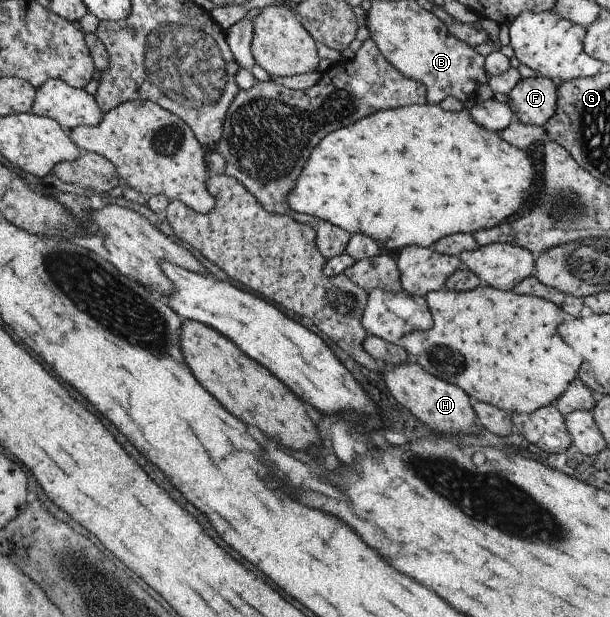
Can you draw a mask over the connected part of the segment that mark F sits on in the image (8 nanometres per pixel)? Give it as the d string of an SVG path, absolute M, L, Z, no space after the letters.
M542 74L534 78L522 78L510 91L512 107L517 113L514 113L514 119L543 126L556 111L558 88L552 79Z

